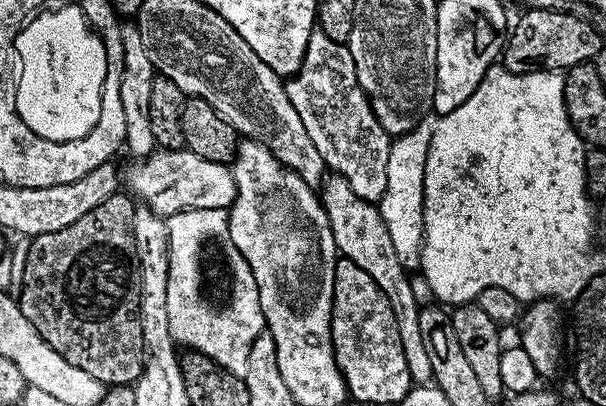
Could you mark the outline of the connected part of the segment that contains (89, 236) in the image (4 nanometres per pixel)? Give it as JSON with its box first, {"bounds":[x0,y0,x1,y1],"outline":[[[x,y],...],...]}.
{"bounds":[18,194,145,386],"outline":[[[117,194],[106,198],[106,202],[102,202],[102,206],[94,206],[94,210],[90,210],[90,214],[82,214],[82,218],[78,218],[78,222],[65,226],[63,230],[54,230],[54,234],[31,237],[22,273],[24,282],[20,286],[20,296],[18,295],[18,303],[22,314],[26,314],[26,318],[32,323],[34,330],[38,330],[38,334],[42,339],[55,352],[62,354],[62,358],[66,358],[66,362],[70,362],[70,366],[78,366],[78,370],[86,370],[86,374],[98,378],[98,382],[102,382],[105,386],[112,386],[112,384],[132,386],[144,370],[145,350],[142,322],[140,320],[140,264],[138,254],[135,253],[134,234],[134,218],[137,205],[137,201],[131,195]]]}

